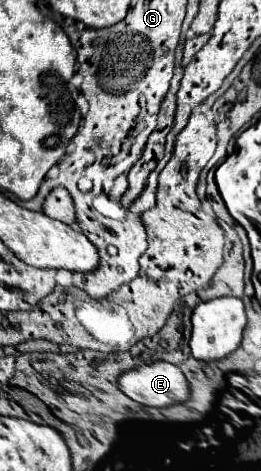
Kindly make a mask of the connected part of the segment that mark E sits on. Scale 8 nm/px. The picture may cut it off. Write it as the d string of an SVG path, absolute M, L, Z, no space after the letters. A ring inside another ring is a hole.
M153 362L125 372L119 378L119 388L141 406L153 408L183 404L191 396L181 368L169 362Z

